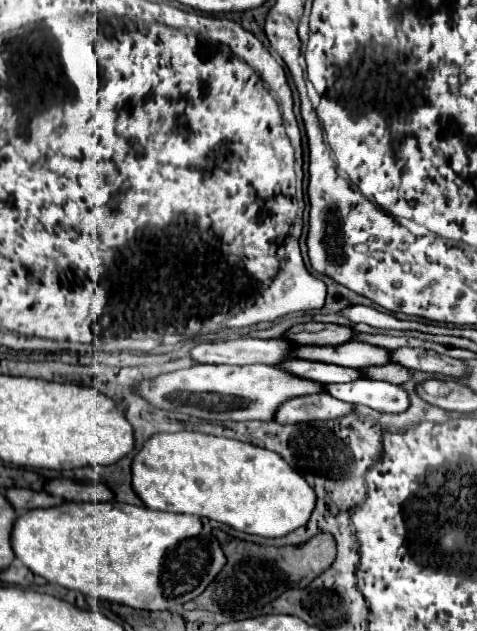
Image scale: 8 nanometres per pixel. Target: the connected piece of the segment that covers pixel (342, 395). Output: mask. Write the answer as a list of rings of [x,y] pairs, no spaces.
[[[362,378],[348,384],[326,384],[326,392],[338,400],[370,406],[378,412],[404,412],[410,404],[410,396],[402,386],[384,380]]]

